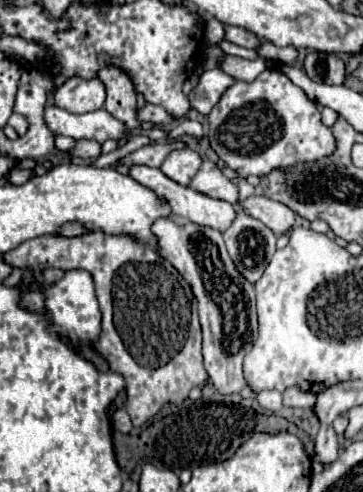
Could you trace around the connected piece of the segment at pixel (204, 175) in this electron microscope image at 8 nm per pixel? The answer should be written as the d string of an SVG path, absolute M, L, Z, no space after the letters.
M206 160L198 174L192 178L194 190L210 194L212 198L226 200L230 204L238 204L238 184L234 184L230 178L226 178L218 166L212 160Z

